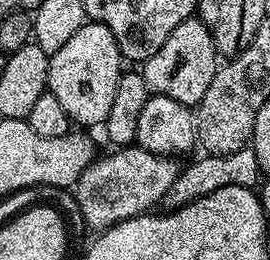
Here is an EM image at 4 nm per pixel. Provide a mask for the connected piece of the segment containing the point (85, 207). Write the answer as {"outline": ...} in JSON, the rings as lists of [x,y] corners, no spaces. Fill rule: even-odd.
{"outline":[[[136,146],[118,147],[110,156],[98,155],[75,185],[77,208],[86,226],[104,230],[127,218],[146,215],[152,209],[149,207],[160,205],[163,194],[171,190],[171,182],[175,182],[179,171],[177,164],[172,156],[151,154]]]}

